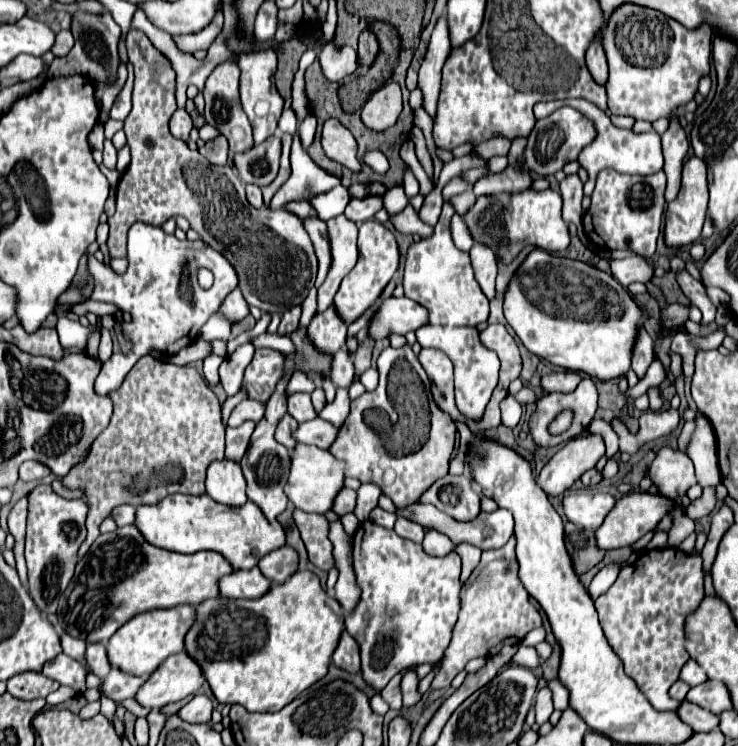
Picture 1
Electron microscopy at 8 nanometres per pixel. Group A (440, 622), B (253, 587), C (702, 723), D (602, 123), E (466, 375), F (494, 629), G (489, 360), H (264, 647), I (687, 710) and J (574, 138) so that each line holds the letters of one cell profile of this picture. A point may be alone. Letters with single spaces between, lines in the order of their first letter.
A
B
C I
D
E G
F
H
J

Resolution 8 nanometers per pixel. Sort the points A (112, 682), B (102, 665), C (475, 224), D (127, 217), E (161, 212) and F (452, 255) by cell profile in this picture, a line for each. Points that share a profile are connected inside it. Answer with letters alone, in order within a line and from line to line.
A
B
C
D E
F

